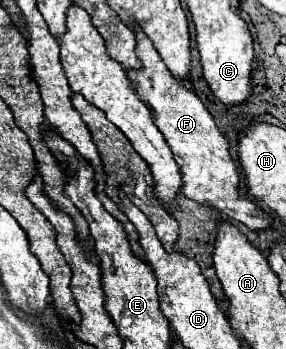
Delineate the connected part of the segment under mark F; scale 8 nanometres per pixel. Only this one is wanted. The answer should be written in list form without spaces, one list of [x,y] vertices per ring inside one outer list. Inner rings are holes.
[[[134,24],[134,34],[138,40],[136,56],[142,62],[142,68],[138,70],[126,70],[126,76],[130,80],[130,86],[138,94],[138,98],[150,108],[154,124],[164,134],[164,140],[168,142],[176,164],[182,170],[182,192],[202,204],[210,204],[218,208],[228,218],[234,218],[242,224],[246,224],[250,230],[262,230],[270,226],[270,218],[258,210],[250,200],[244,200],[238,196],[238,170],[230,156],[228,140],[222,136],[218,126],[214,124],[210,112],[202,104],[202,100],[190,90],[186,80],[178,80],[172,76],[172,72],[162,62],[160,54],[156,52],[154,44],[138,24]]]

